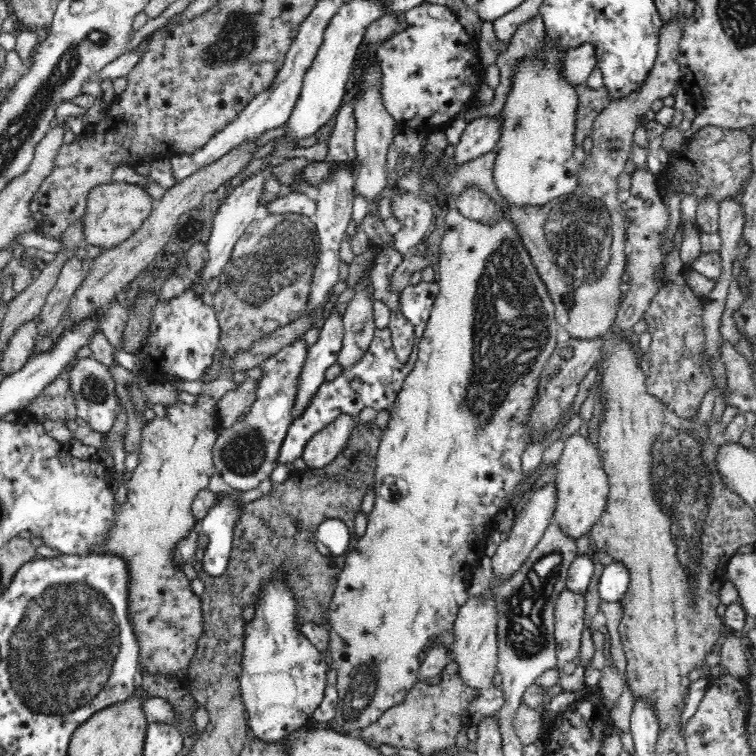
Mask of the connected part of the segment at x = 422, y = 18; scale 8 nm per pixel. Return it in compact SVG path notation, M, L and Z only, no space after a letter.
M420 3L407 10L403 16L403 26L392 37L381 41L376 50L383 72L382 100L386 110L394 117L398 130L404 127L419 131L419 128L438 126L452 120L462 106L472 108L477 103L478 88L482 86L482 70L479 62L478 36L470 34L458 20L457 14L447 6Z

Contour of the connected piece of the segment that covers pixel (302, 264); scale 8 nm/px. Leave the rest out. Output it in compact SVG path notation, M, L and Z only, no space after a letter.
M272 212L263 220L250 220L213 294L221 328L219 349L232 356L238 348L250 348L254 340L298 320L306 309L318 254L319 237L309 216Z

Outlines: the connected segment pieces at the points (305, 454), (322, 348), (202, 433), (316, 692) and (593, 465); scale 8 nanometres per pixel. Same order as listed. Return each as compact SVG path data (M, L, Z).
M347 412L338 414L338 416L334 418L334 422L326 424L322 430L318 430L318 432L306 442L301 456L302 460L305 460L308 467L322 469L326 464L332 462L334 457L340 453L340 450L346 446L347 440L354 428L354 424L357 424L357 422L358 419L356 421L353 414L348 414Z
M334 306L334 310L330 312L330 315L328 315L328 313L325 315L328 316L328 318L325 319L322 329L319 330L318 340L316 340L316 344L313 344L309 348L309 355L306 359L306 368L304 368L304 372L302 372L301 387L298 389L297 399L295 400L294 408L292 410L293 419L304 412L304 408L306 408L308 402L312 400L312 394L318 390L318 386L325 380L325 373L330 369L330 366L332 366L334 362L337 362L336 360L342 346L345 328L340 312L338 312L336 306Z
M196 396L196 406L190 406L183 401L181 404L172 404L168 410L168 416L164 418L155 417L153 420L143 422L143 428L141 430L141 441L138 447L138 466L132 471L130 480L125 483L127 489L127 499L123 504L118 504L117 517L115 518L115 527L111 530L113 532L111 537L105 542L105 545L98 547L94 552L110 553L116 552L120 556L123 556L126 560L129 560L129 614L131 614L131 620L133 623L134 632L137 632L139 650L139 670L147 670L148 672L159 672L160 674L175 674L180 679L185 679L186 668L188 662L192 660L192 654L194 654L194 648L196 648L196 640L202 632L202 609L200 608L200 597L197 596L191 589L191 580L183 573L183 569L178 569L172 565L170 561L170 550L174 546L174 542L178 542L180 538L186 536L186 532L194 526L194 515L192 515L191 507L193 504L194 496L208 487L210 478L215 474L214 463L212 460L212 448L216 438L218 436L218 429L220 425L217 422L217 402L214 398L208 398L208 396Z
M270 581L265 595L257 602L254 618L245 626L245 647L241 658L241 697L246 712L248 726L257 739L265 742L282 741L293 731L304 728L312 721L312 714L324 698L327 667L323 654L300 631L300 625L294 621L296 605L286 581Z
M579 433L569 436L558 462L554 464L556 473L552 479L556 487L556 507L553 521L572 538L580 538L584 532L589 532L604 512L609 495L609 480L602 464L599 448L592 440L584 438Z

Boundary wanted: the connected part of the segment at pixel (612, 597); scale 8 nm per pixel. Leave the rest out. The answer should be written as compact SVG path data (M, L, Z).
M621 560L604 565L597 589L599 596L607 602L621 601L630 584L630 571Z

